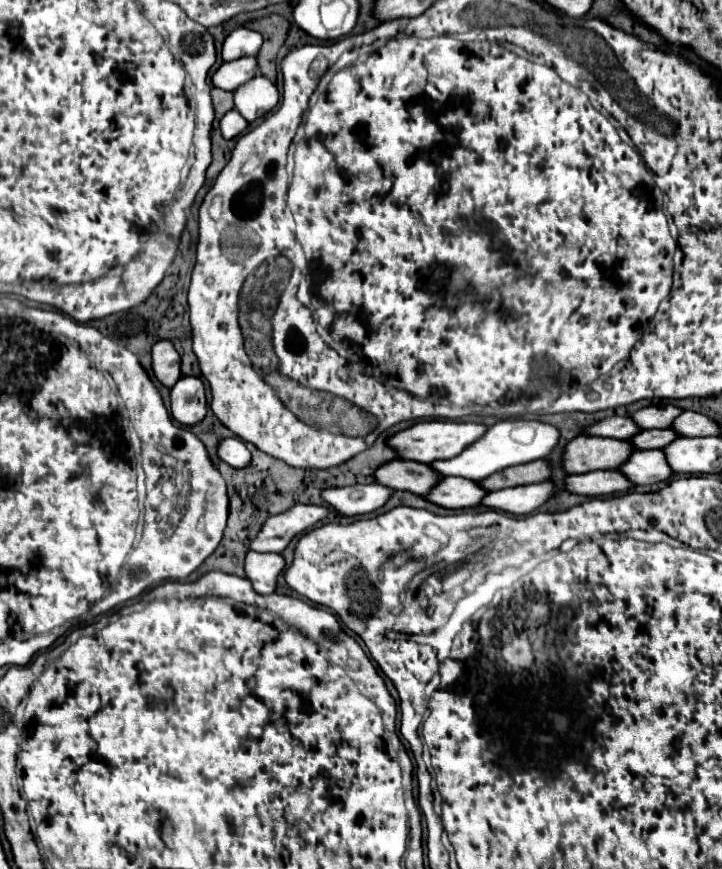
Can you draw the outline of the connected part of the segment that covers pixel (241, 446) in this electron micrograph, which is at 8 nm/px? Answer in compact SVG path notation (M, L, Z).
M226 438L220 442L218 446L218 456L230 464L232 468L244 468L248 466L252 454L250 450L246 448L246 444L240 440L240 438Z

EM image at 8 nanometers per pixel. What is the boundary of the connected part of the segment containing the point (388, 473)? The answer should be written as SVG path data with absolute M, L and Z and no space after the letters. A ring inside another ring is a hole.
M392 460L382 464L376 470L376 482L388 486L392 490L410 490L414 494L428 494L438 482L442 474L430 470L430 464L420 464L412 460Z

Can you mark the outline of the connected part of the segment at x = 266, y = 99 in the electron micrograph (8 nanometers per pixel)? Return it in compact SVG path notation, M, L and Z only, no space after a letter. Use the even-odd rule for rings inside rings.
M256 76L250 82L242 84L234 92L234 104L236 110L248 120L254 122L262 116L266 116L280 100L278 88L264 76Z

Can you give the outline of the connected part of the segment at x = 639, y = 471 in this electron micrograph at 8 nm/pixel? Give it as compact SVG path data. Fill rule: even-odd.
M634 450L632 456L618 470L624 472L638 486L656 484L668 480L674 474L662 450Z

